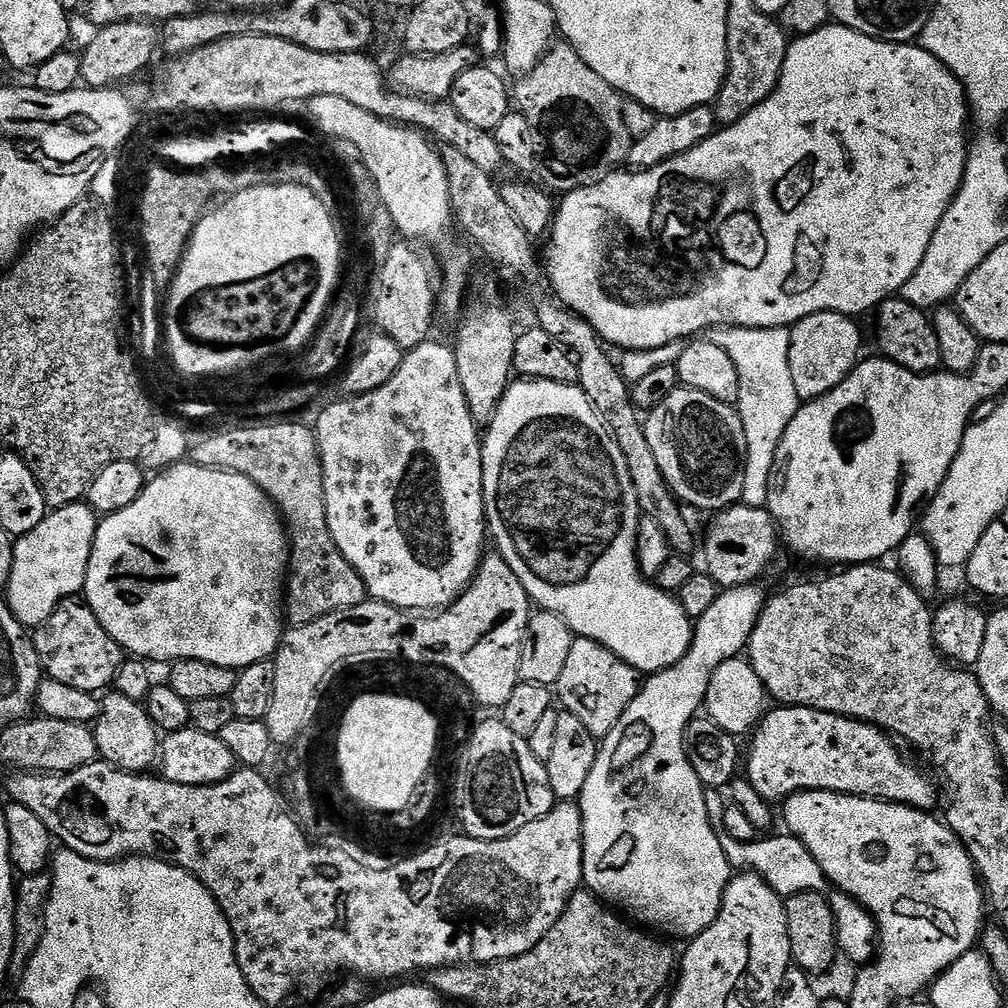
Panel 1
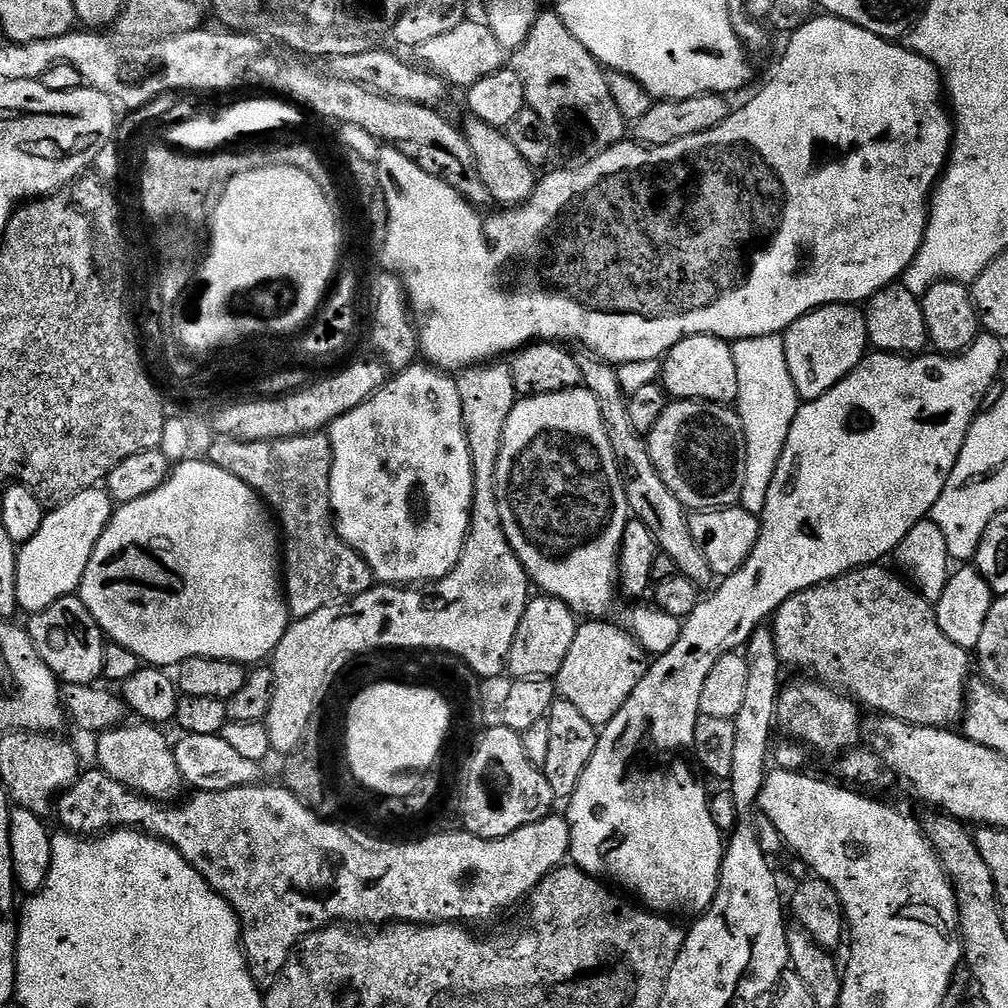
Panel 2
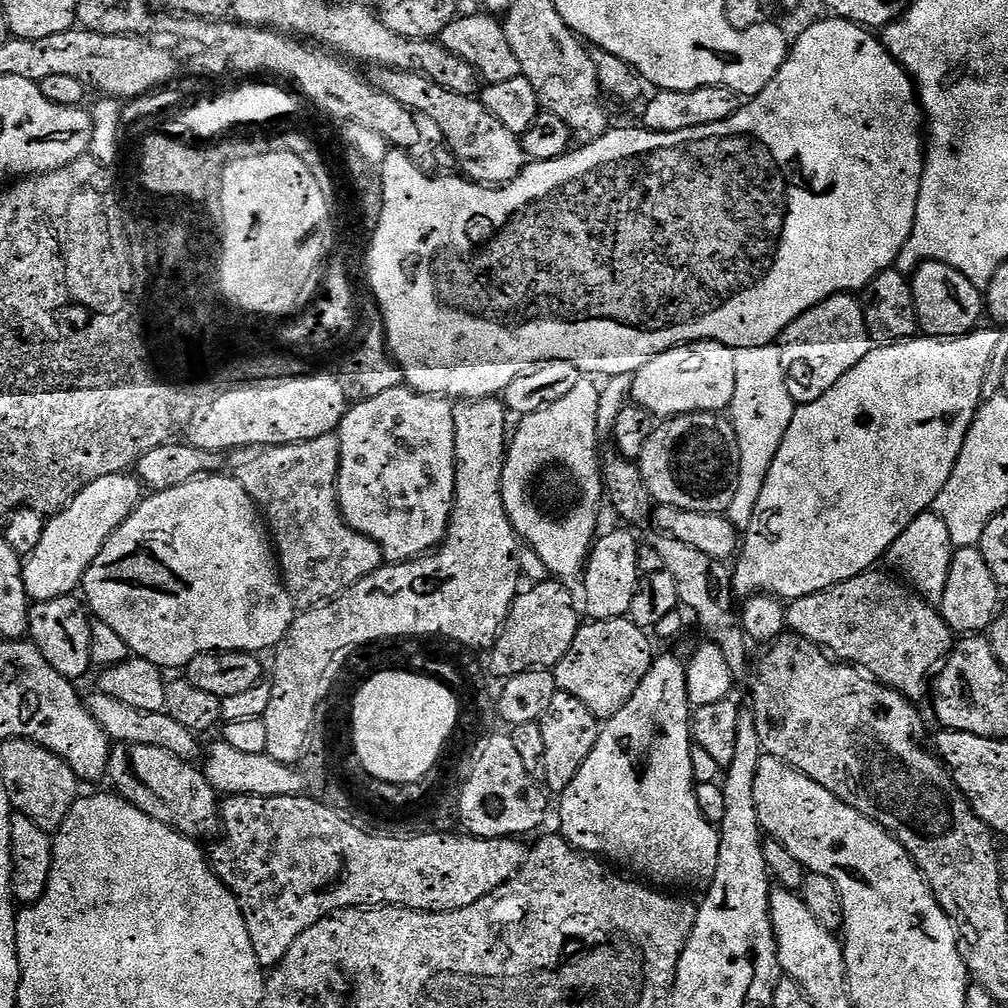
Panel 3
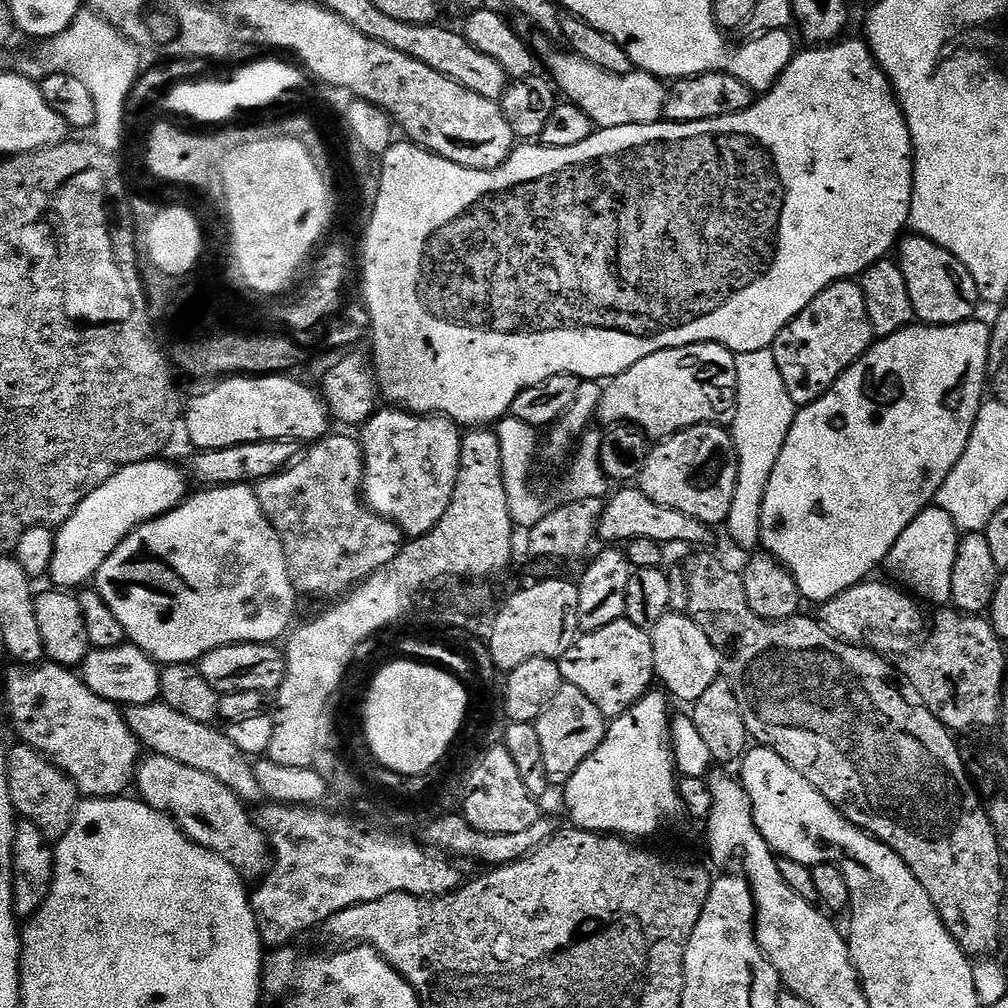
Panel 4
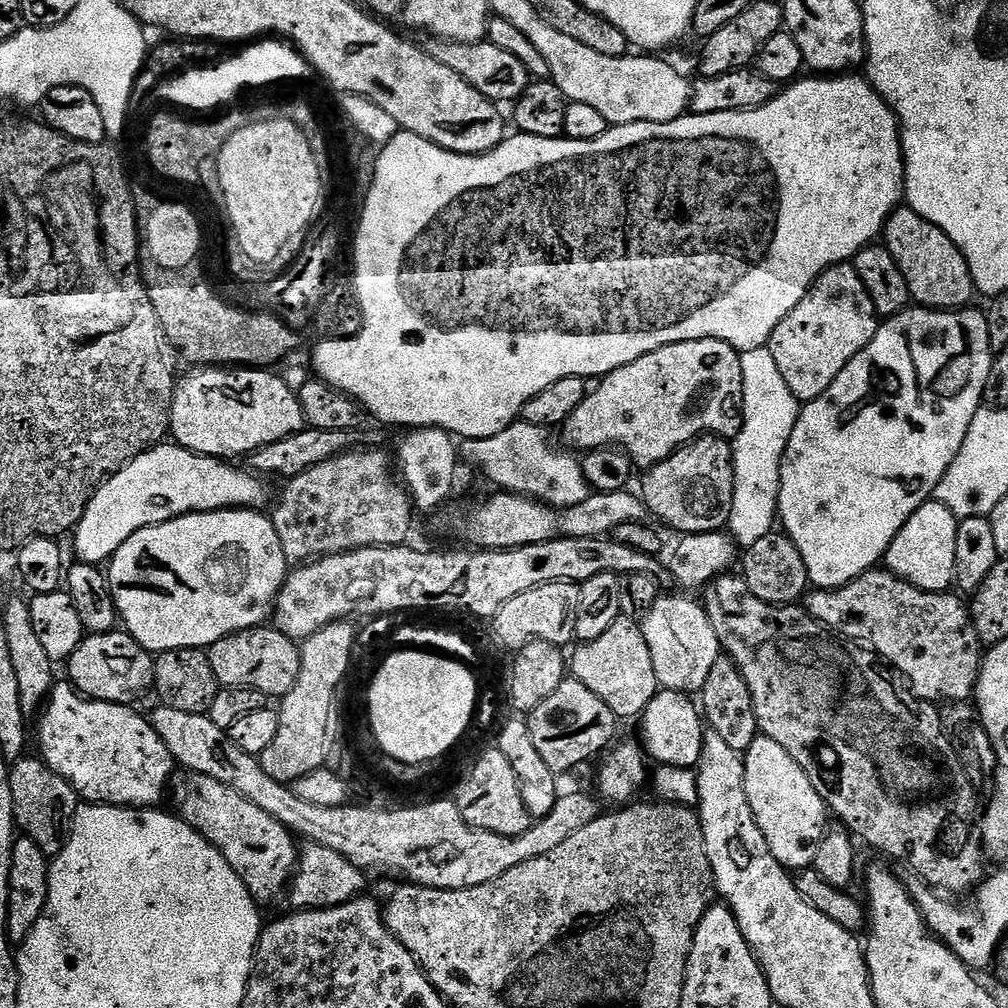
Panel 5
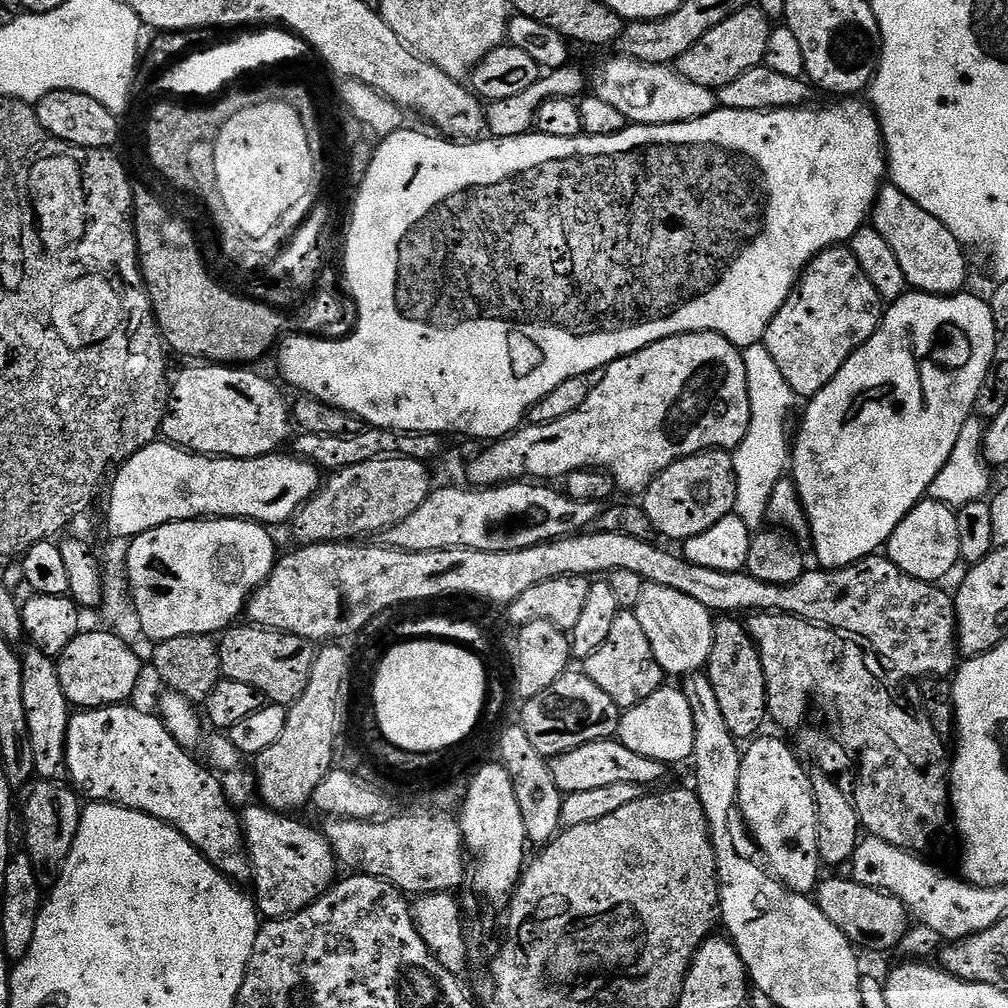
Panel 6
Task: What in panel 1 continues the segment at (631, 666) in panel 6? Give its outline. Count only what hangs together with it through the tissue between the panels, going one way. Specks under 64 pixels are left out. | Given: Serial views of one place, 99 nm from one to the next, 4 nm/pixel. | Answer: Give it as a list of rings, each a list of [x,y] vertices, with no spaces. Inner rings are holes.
[[[582,636],[573,639],[562,678],[558,678],[554,685],[554,696],[563,711],[580,719],[586,730],[590,730],[590,734],[603,738],[610,734],[610,730],[614,730],[614,726],[618,726],[622,714],[626,714],[630,702],[634,702],[634,698],[640,693],[641,683],[641,673],[618,658],[618,654],[614,654],[597,640]]]

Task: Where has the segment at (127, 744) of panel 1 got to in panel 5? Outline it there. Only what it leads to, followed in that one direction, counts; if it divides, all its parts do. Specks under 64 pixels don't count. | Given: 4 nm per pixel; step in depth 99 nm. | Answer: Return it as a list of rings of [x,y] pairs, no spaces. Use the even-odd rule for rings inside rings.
[[[188,772],[180,781],[178,780],[175,781],[174,792],[176,788],[176,804],[180,807],[178,809],[180,819],[185,820],[194,831],[201,832],[227,858],[234,874],[238,874],[238,878],[242,878],[242,882],[246,884],[256,901],[264,902],[264,900],[274,899],[275,896],[283,897],[292,879],[292,874],[296,870],[297,837],[293,836],[286,826],[282,826],[282,822],[278,822],[278,818],[270,818],[270,814],[266,814],[266,810],[254,806],[254,802],[242,798],[242,794],[238,794],[238,790],[234,790],[214,778],[206,778],[197,772]]]

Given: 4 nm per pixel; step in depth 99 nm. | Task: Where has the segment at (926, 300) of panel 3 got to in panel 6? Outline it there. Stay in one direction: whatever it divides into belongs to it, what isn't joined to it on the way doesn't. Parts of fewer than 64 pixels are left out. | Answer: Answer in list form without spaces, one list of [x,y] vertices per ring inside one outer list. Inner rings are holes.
[[[890,182],[885,183],[870,213],[871,227],[886,238],[890,250],[898,258],[902,266],[902,274],[906,274],[909,289],[917,292],[929,292],[935,296],[950,296],[961,291],[960,288],[968,280],[968,260],[964,245],[934,218],[934,214],[926,214],[914,198],[902,194]]]

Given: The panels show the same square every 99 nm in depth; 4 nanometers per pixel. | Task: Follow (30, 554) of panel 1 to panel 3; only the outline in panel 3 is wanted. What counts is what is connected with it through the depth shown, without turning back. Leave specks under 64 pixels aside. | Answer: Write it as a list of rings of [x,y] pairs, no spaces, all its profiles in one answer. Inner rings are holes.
[[[121,474],[90,482],[72,499],[63,512],[57,512],[44,525],[38,550],[24,560],[24,581],[33,601],[71,596],[81,587],[89,566],[98,558],[102,546],[126,522],[142,499],[142,485],[135,475]]]

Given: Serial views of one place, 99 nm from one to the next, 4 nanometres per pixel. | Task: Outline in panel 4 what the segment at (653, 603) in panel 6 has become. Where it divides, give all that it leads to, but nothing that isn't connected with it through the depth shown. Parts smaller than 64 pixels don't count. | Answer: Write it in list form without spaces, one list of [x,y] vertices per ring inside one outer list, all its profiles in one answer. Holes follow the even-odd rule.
[[[669,611],[662,617],[656,627],[651,629],[652,645],[654,646],[654,658],[656,659],[656,676],[665,684],[673,697],[680,700],[695,702],[710,690],[714,681],[722,676],[722,657],[714,642],[706,638],[702,626],[692,621],[691,616]]]

